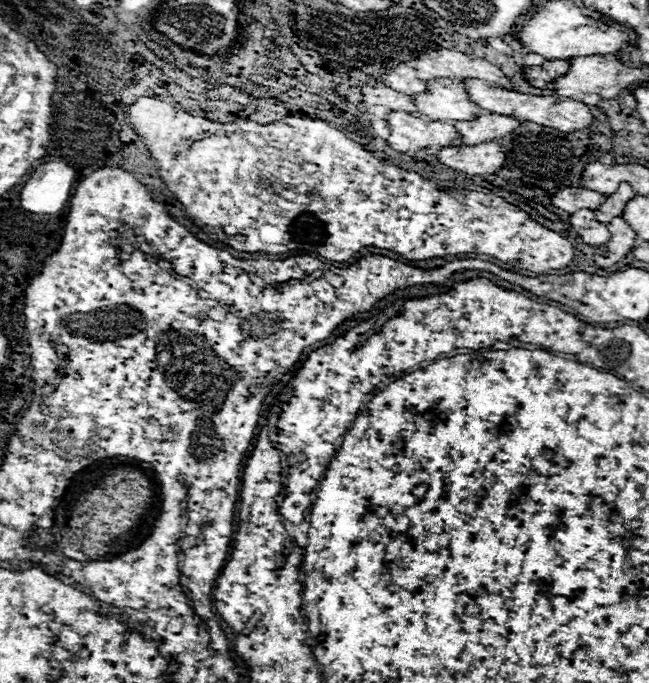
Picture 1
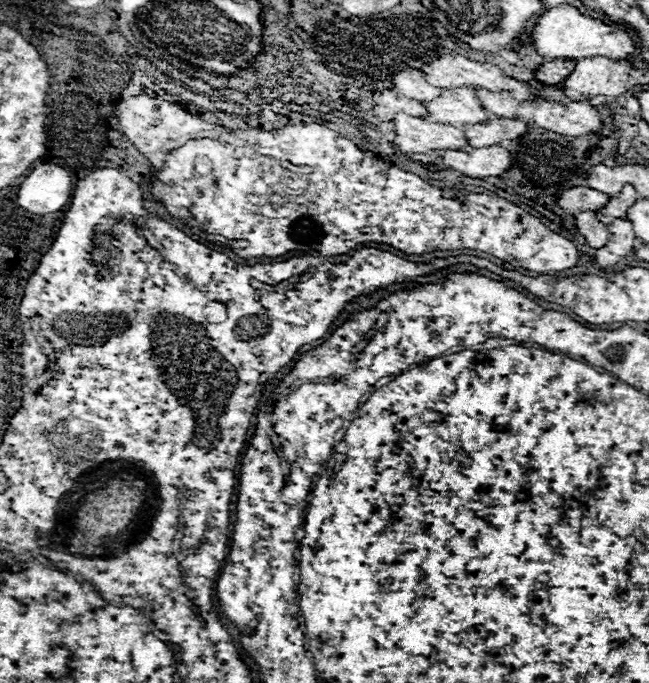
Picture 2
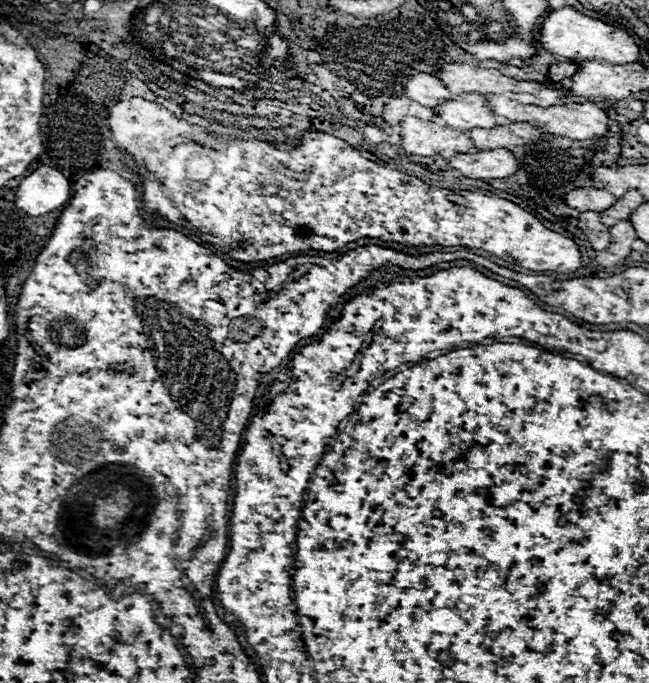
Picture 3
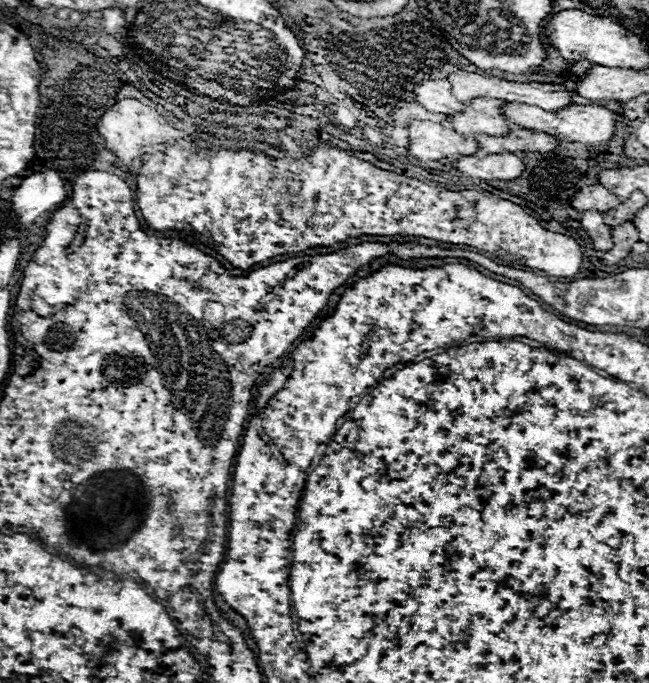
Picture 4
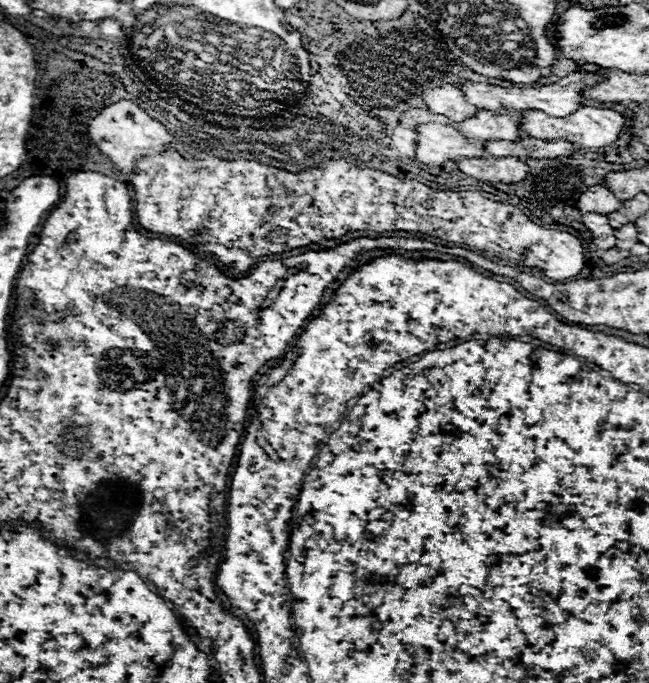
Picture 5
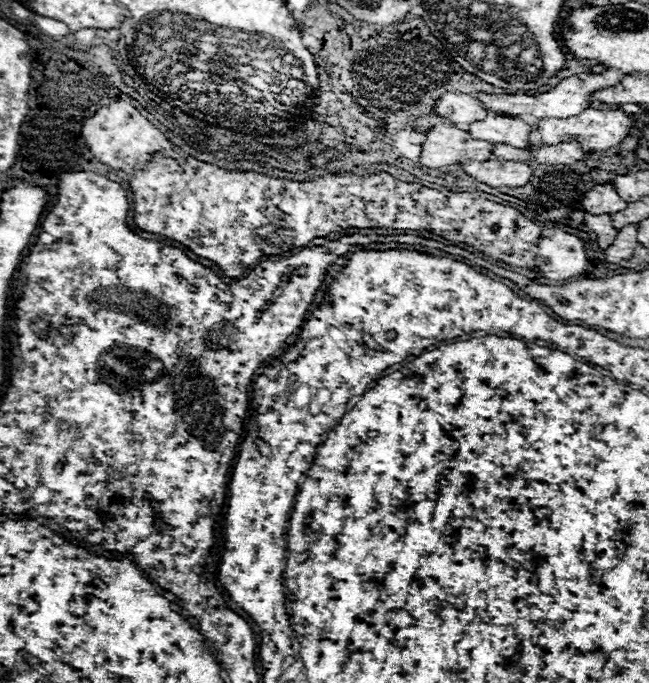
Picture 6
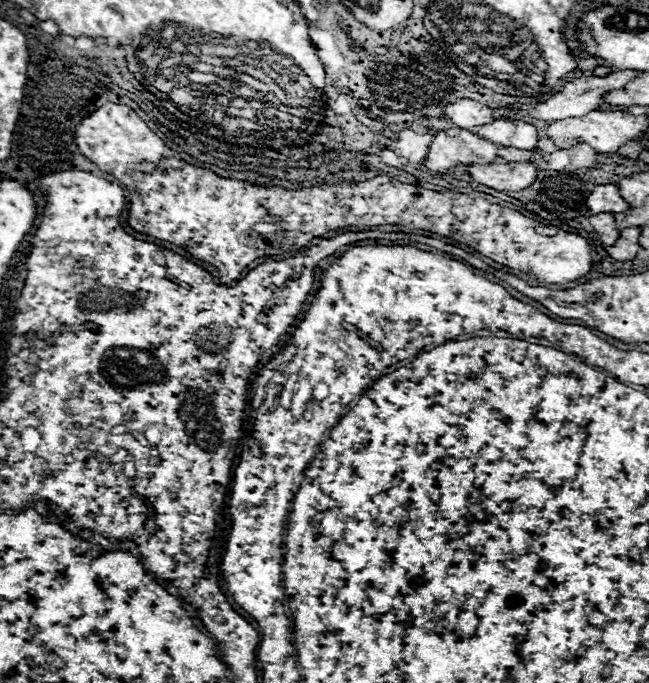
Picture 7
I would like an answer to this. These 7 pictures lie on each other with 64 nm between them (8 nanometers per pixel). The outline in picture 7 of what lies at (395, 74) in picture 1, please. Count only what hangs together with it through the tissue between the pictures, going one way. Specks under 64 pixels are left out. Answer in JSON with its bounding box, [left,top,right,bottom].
[444,100,494,130]

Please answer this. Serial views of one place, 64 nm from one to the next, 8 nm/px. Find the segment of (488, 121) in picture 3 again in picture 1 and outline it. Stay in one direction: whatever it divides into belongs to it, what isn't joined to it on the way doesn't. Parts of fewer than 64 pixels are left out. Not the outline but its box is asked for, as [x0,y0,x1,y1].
[412,78,480,120]

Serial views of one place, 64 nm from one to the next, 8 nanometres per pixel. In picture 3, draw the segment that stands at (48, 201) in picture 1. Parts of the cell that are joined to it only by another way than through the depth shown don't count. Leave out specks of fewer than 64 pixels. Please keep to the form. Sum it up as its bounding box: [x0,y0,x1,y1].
[16,166,70,216]

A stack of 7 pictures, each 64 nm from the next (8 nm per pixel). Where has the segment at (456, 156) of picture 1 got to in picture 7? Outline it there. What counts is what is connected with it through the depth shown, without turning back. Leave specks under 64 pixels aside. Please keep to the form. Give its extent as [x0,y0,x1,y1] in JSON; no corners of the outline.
[468,162,536,192]

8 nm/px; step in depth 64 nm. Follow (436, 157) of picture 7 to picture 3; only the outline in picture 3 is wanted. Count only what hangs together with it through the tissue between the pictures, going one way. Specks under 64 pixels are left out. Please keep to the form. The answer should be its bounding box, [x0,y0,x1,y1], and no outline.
[400,116,474,158]

